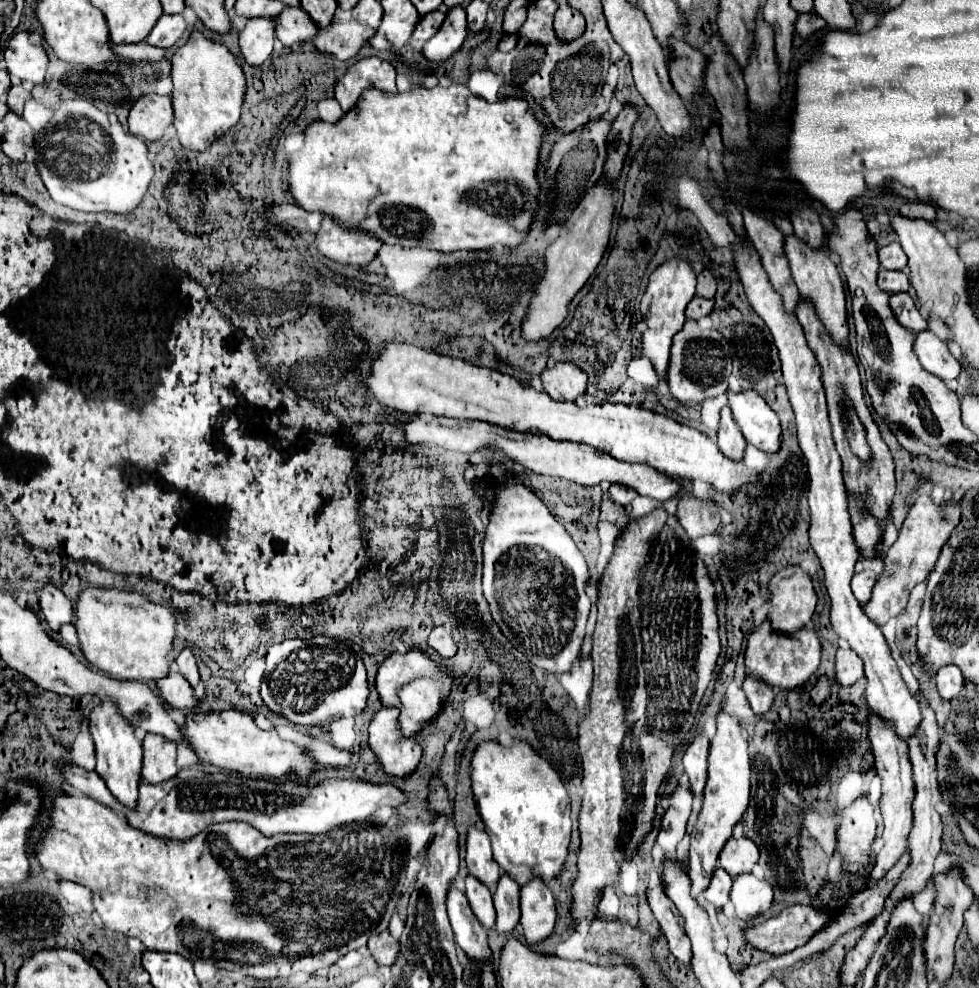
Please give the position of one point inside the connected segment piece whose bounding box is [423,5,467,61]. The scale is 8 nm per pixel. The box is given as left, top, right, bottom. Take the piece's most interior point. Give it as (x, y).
(453, 31)

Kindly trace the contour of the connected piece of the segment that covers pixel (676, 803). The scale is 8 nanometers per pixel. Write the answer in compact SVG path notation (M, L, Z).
M677 785L669 793L669 807L663 815L663 823L657 835L657 843L661 845L665 857L675 859L675 847L685 837L687 819L691 815L691 799L693 793L689 793L689 785Z

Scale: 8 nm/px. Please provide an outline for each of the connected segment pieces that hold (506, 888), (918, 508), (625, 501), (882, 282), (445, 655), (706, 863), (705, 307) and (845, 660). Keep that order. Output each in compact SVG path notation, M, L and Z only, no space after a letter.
M501 875L493 891L493 901L497 909L495 929L499 933L511 933L519 923L519 885Z
M921 493L919 499L911 505L897 541L885 553L883 573L873 589L873 597L867 605L863 605L865 613L877 625L887 623L891 617L899 615L905 609L911 589L929 577L929 573L933 571L933 565L937 563L941 547L949 539L951 531L959 525L959 521L961 521L961 501L959 499L951 499L951 501L945 501L939 505L933 501L933 497L929 493Z
M611 485L611 487L609 487L609 495L611 495L611 499L613 499L615 503L619 503L619 505L629 505L629 503L637 497L637 491L629 489L627 485Z
M879 269L879 279L877 285L887 291L887 293L899 293L899 291L909 291L909 279L903 271L885 271Z
M435 627L427 639L429 647L441 657L441 659L449 659L455 655L457 647L453 643L453 637L443 629L443 627Z
M721 709L717 715L717 733L709 747L709 779L703 791L703 805L697 815L689 845L689 877L693 897L697 897L709 885L711 873L717 867L719 851L731 837L733 825L745 815L749 803L749 787L749 755L743 729L733 715Z
M693 297L691 303L687 305L687 319L701 319L705 315L709 315L715 307L715 301L713 299L701 299L701 297Z
M839 649L835 657L835 681L841 687L853 685L859 677L863 677L863 663L851 649Z

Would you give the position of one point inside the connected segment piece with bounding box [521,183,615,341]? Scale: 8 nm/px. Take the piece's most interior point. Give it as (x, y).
(570, 261)

